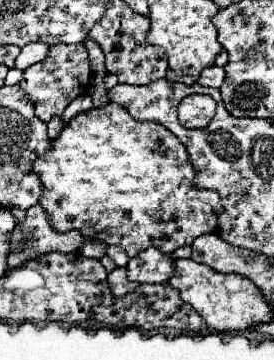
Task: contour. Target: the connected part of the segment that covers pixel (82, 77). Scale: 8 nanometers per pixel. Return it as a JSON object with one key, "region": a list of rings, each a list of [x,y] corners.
{"region":[[[58,44],[50,46],[50,54],[44,62],[38,62],[24,70],[24,76],[20,80],[22,90],[34,100],[36,104],[36,116],[44,122],[48,122],[52,116],[60,116],[64,108],[80,94],[84,94],[90,88],[92,76],[88,66],[88,52],[84,44]]]}

